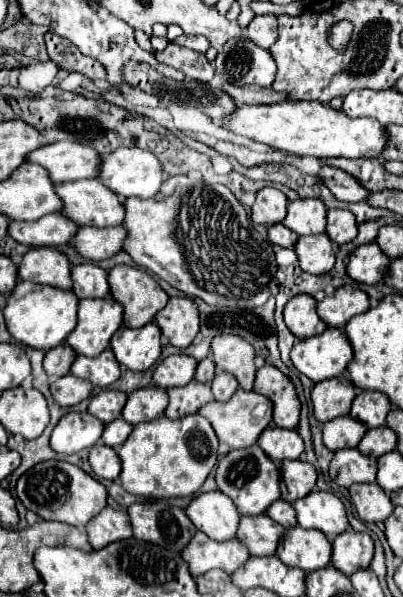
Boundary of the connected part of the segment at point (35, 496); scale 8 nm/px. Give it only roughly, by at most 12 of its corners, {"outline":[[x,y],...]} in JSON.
{"outline":[[39,462],[17,496],[39,518],[85,526],[107,490],[79,466]]}

